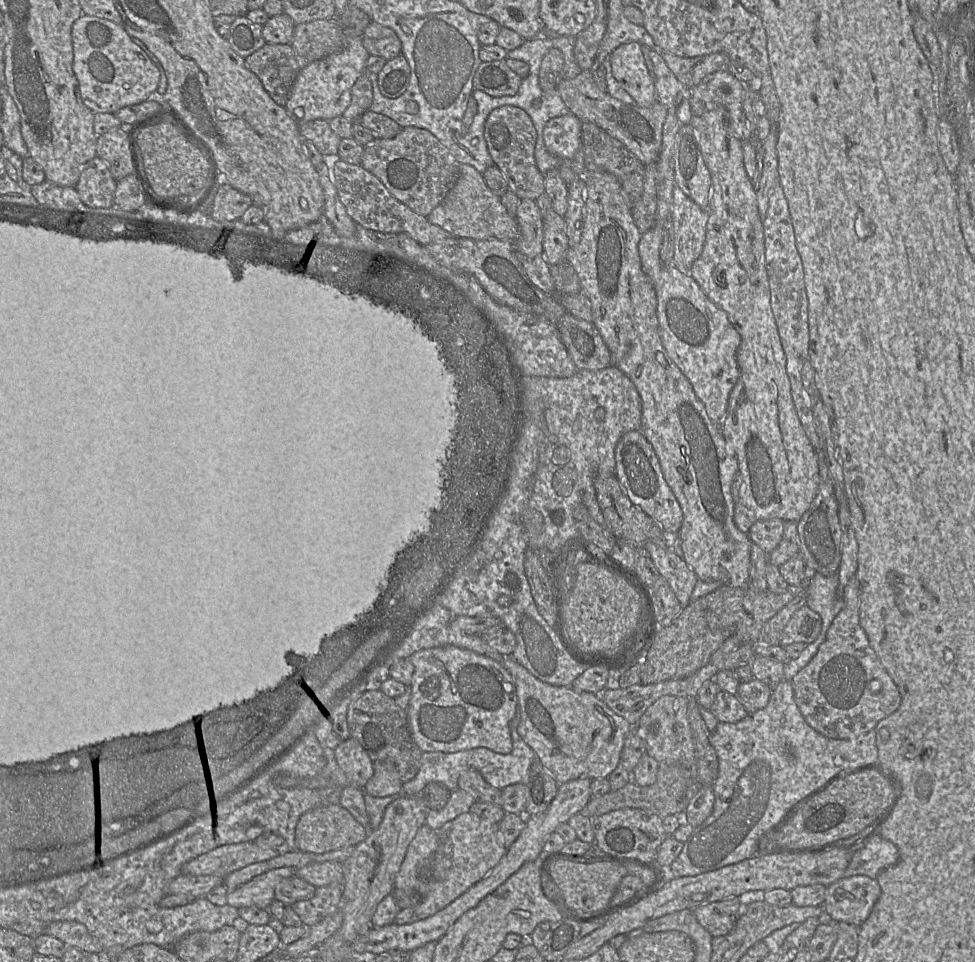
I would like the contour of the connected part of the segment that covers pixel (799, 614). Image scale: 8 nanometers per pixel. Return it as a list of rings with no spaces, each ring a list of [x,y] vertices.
[[[807,605],[798,609],[782,631],[780,645],[792,643],[810,644],[819,636],[822,628],[821,617]]]

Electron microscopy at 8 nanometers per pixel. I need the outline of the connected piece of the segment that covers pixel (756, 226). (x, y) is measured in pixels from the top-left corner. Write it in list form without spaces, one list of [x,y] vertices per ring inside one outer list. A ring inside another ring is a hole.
[[[705,83],[691,89],[690,107],[690,124],[698,135],[700,150],[711,174],[712,194],[703,251],[693,263],[689,274],[707,297],[726,312],[741,336],[737,350],[740,375],[729,395],[722,434],[727,448],[737,459],[738,473],[743,479],[734,507],[734,523],[740,531],[748,534],[751,526],[759,520],[778,518],[783,521],[799,521],[818,492],[818,453],[801,425],[792,399],[791,384],[786,372],[786,356],[770,304],[765,264],[764,219],[759,216],[754,185],[745,170],[742,141],[732,133],[725,108]]]

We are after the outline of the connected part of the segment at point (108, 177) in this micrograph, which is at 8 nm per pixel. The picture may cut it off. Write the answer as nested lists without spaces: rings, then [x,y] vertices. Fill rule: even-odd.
[[[96,156],[81,169],[75,188],[86,205],[109,208],[114,205],[116,185],[117,181],[107,163]]]

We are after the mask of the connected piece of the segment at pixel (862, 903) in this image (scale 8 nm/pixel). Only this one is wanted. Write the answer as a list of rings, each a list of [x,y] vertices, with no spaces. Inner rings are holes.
[[[866,875],[844,876],[826,889],[822,904],[827,919],[860,926],[880,896],[876,879]]]

